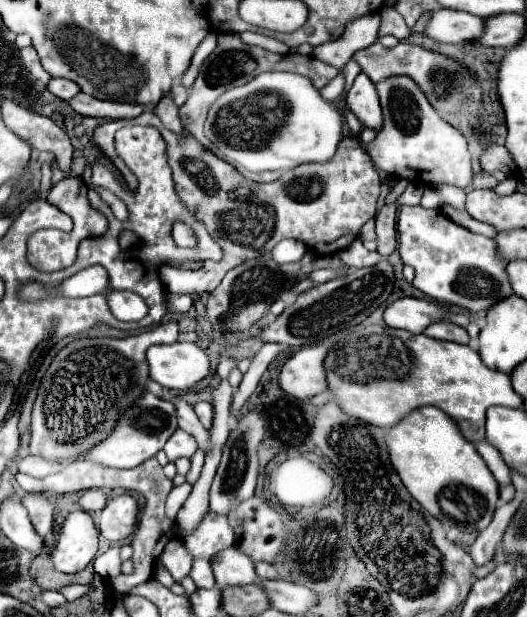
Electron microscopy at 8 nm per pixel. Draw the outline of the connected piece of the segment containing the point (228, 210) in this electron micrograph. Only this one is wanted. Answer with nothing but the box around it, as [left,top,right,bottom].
[93,109,381,295]

